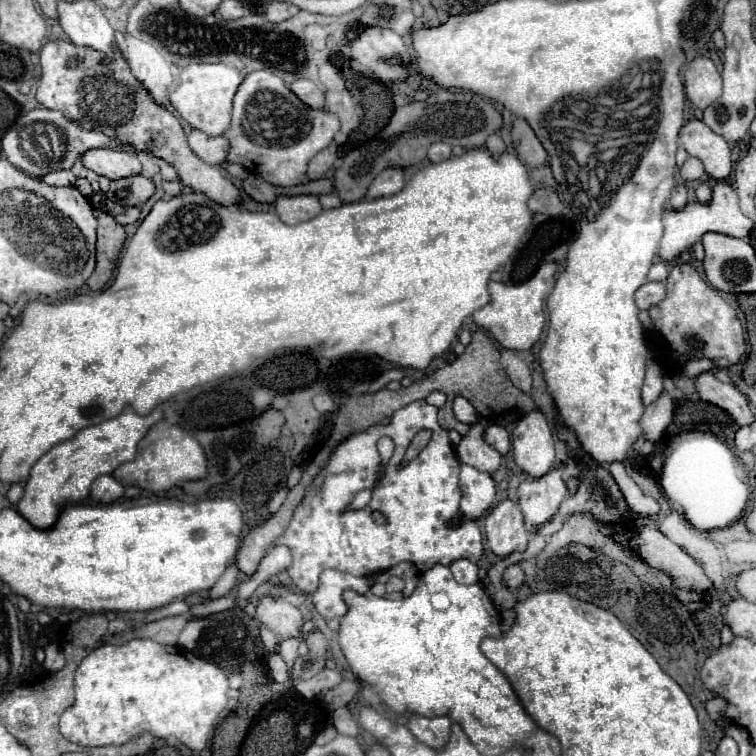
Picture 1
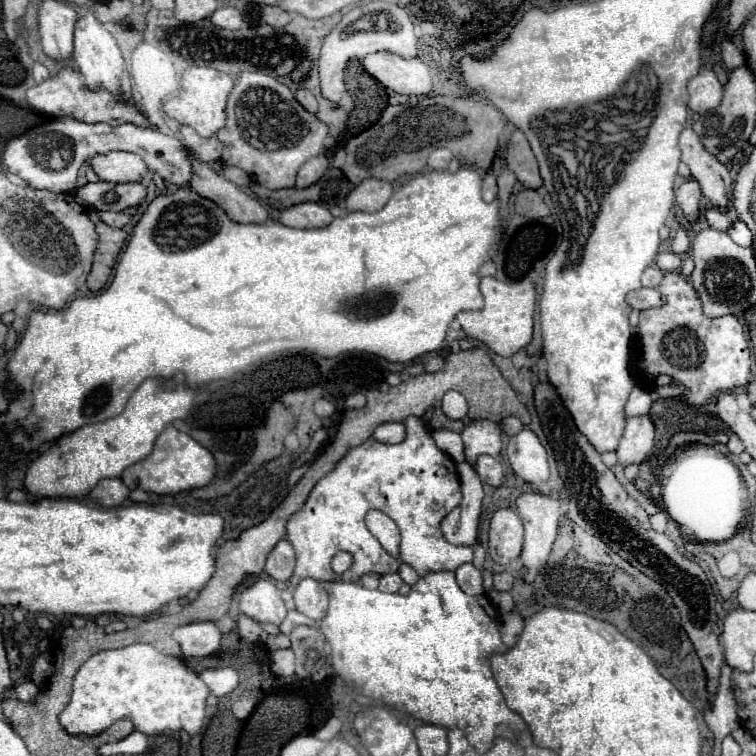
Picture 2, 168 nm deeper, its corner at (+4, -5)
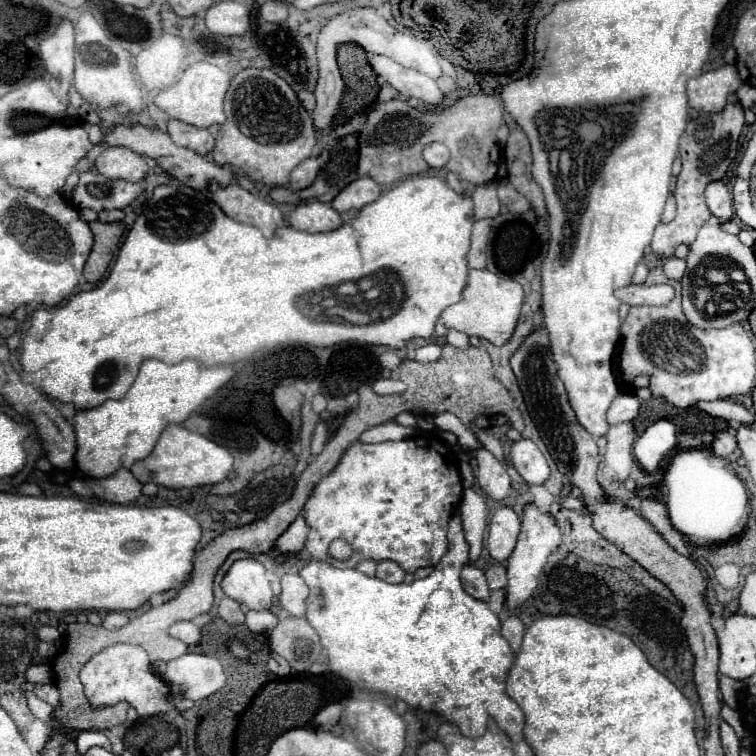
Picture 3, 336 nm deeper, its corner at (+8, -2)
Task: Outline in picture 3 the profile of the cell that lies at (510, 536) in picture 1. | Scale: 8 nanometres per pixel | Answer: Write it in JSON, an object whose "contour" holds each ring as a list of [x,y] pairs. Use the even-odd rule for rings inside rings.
{"contour":[[[510,507],[496,509],[488,527],[490,557],[504,563],[516,545],[518,533],[520,533],[520,517]]]}

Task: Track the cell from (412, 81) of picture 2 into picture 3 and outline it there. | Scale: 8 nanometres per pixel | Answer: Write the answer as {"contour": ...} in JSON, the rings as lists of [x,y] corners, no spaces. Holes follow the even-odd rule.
{"contour":[[[368,55],[368,61],[372,69],[404,97],[416,97],[428,105],[442,105],[442,91],[432,77],[416,69],[406,69],[384,55]]]}

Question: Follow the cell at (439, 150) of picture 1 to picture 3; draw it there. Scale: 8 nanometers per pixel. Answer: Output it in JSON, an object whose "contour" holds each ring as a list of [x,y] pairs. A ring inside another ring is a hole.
{"contour":[[[430,143],[424,147],[424,159],[432,169],[442,169],[450,159],[450,151],[442,143]]]}

